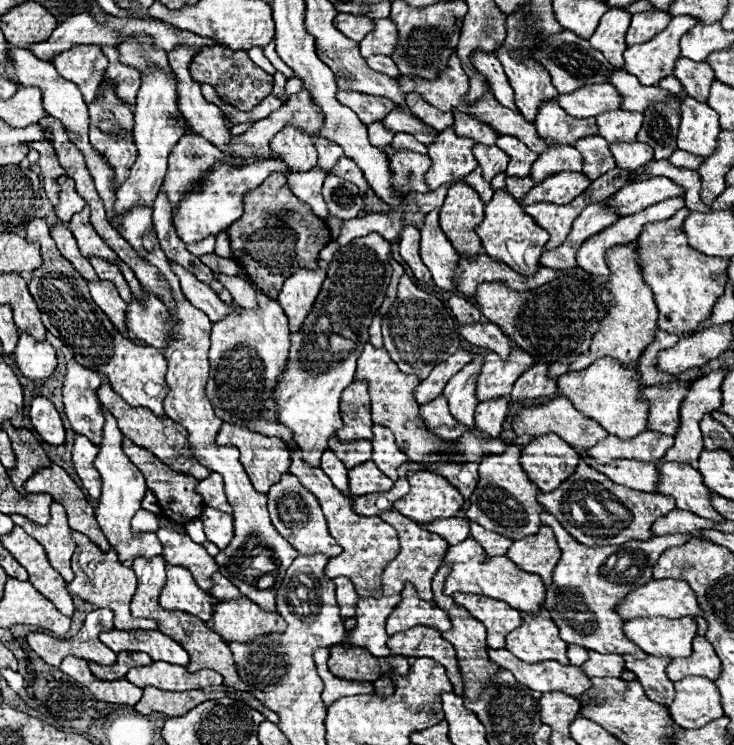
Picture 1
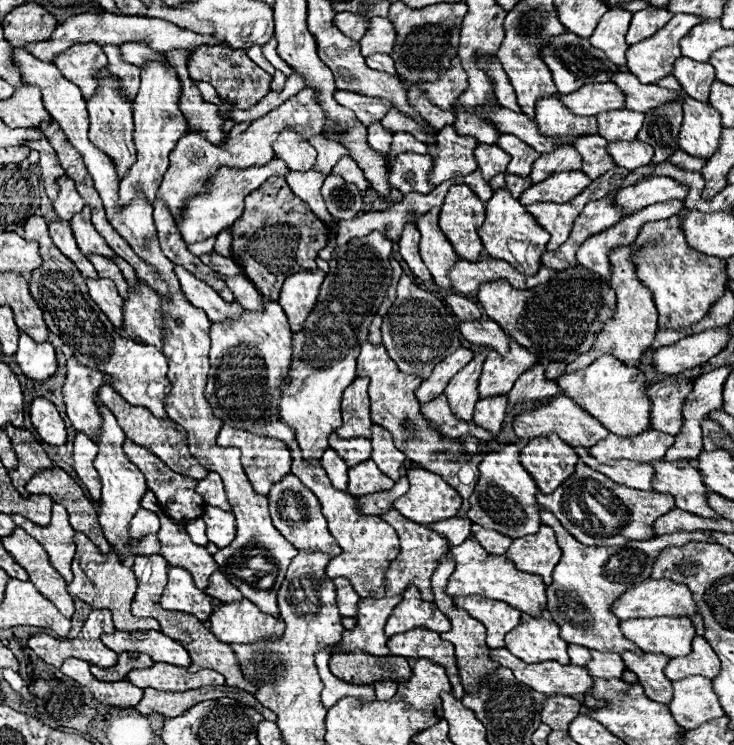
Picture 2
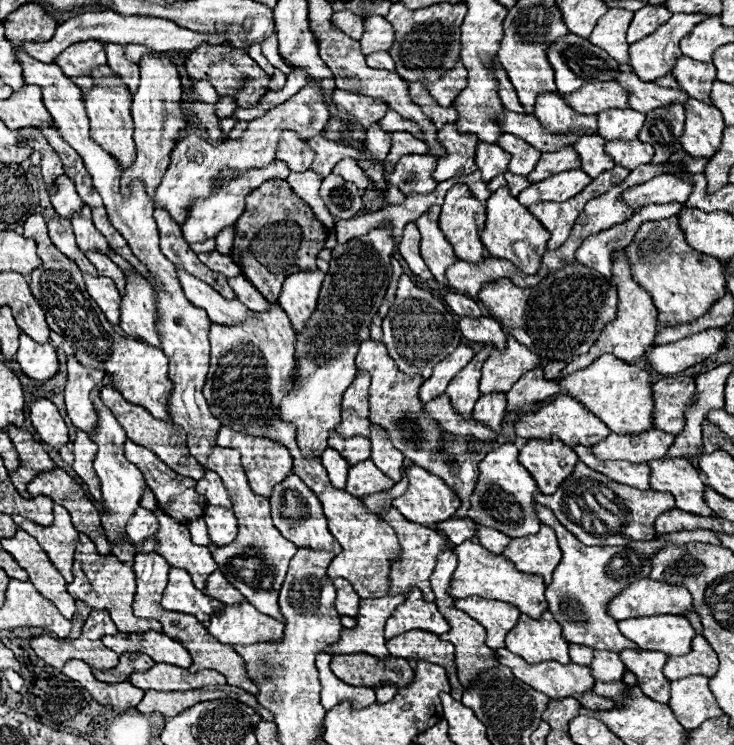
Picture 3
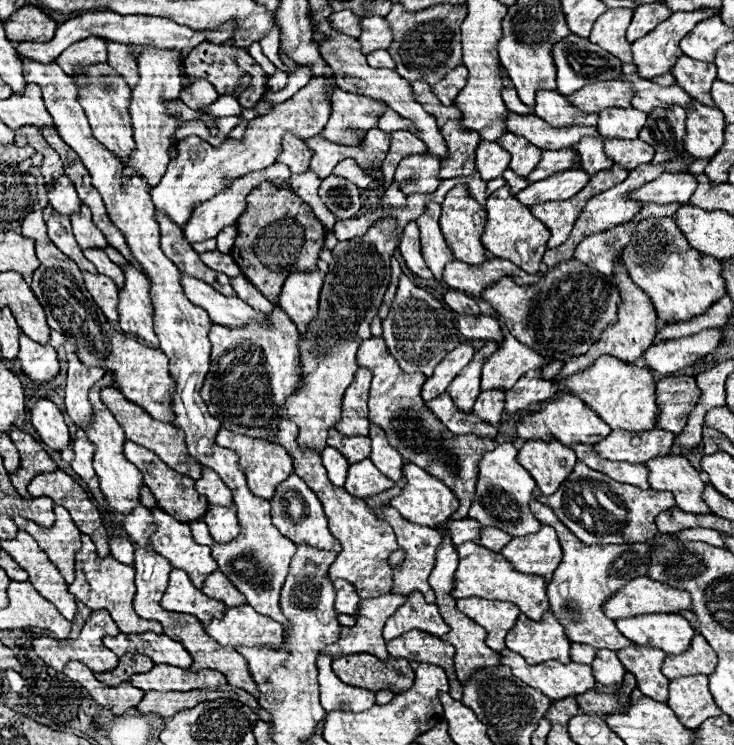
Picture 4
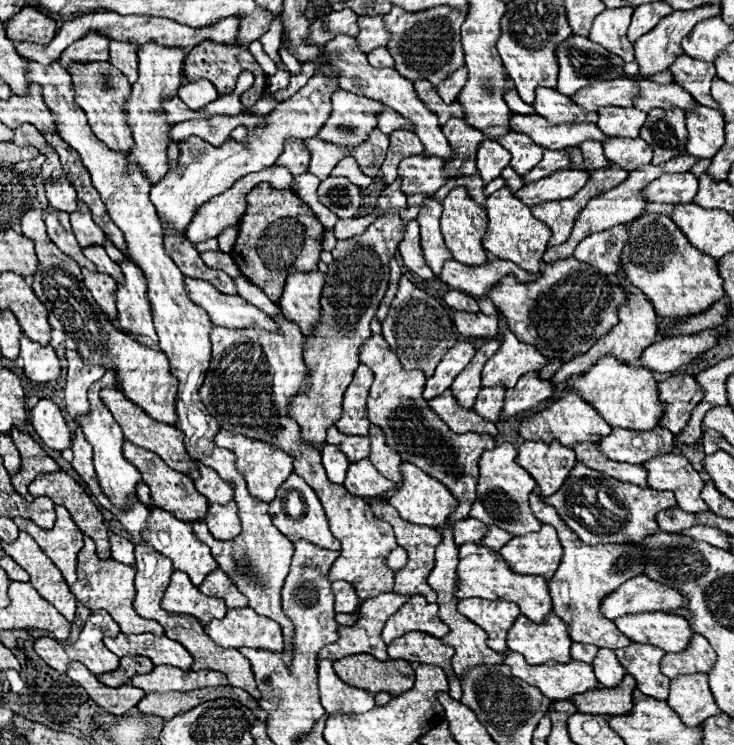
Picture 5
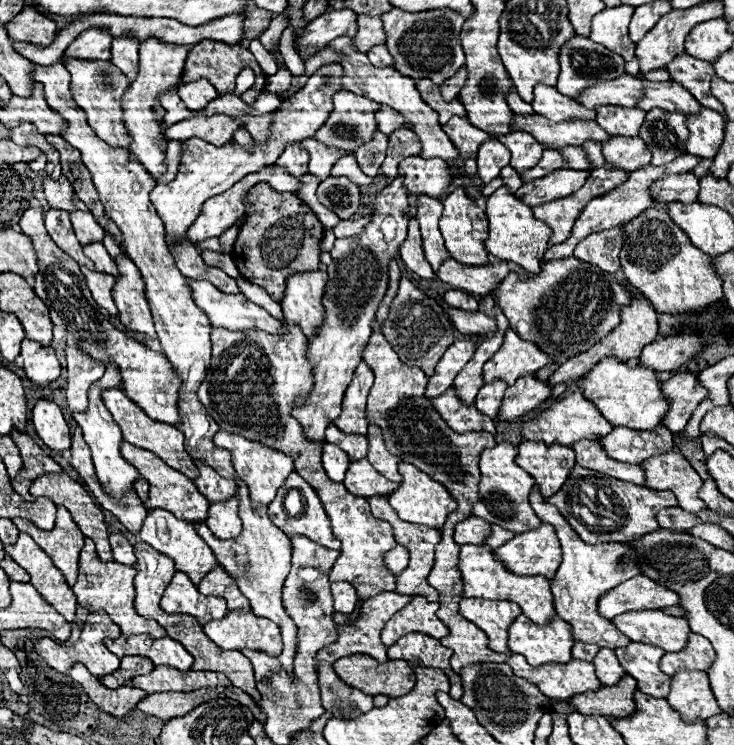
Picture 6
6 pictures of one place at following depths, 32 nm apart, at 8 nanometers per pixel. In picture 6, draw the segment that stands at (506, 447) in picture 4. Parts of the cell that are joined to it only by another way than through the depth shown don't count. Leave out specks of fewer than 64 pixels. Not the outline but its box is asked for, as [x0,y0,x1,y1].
[472,442,542,534]

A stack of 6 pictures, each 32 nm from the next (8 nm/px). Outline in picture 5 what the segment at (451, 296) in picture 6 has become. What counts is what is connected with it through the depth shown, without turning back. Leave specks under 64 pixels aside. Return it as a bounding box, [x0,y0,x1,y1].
[444,290,478,312]

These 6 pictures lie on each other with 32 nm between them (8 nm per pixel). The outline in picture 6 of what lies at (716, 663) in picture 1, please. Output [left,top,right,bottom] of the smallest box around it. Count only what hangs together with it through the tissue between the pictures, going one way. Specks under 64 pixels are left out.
[660,634,716,676]

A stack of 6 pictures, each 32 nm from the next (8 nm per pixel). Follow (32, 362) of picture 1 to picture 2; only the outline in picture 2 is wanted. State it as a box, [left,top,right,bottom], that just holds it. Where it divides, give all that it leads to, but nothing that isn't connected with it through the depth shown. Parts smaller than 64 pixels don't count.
[14,334,58,380]

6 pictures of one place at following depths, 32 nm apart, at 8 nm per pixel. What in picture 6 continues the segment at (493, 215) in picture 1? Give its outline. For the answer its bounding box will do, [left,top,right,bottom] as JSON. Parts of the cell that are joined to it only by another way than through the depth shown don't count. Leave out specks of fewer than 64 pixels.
[484,186,552,274]

